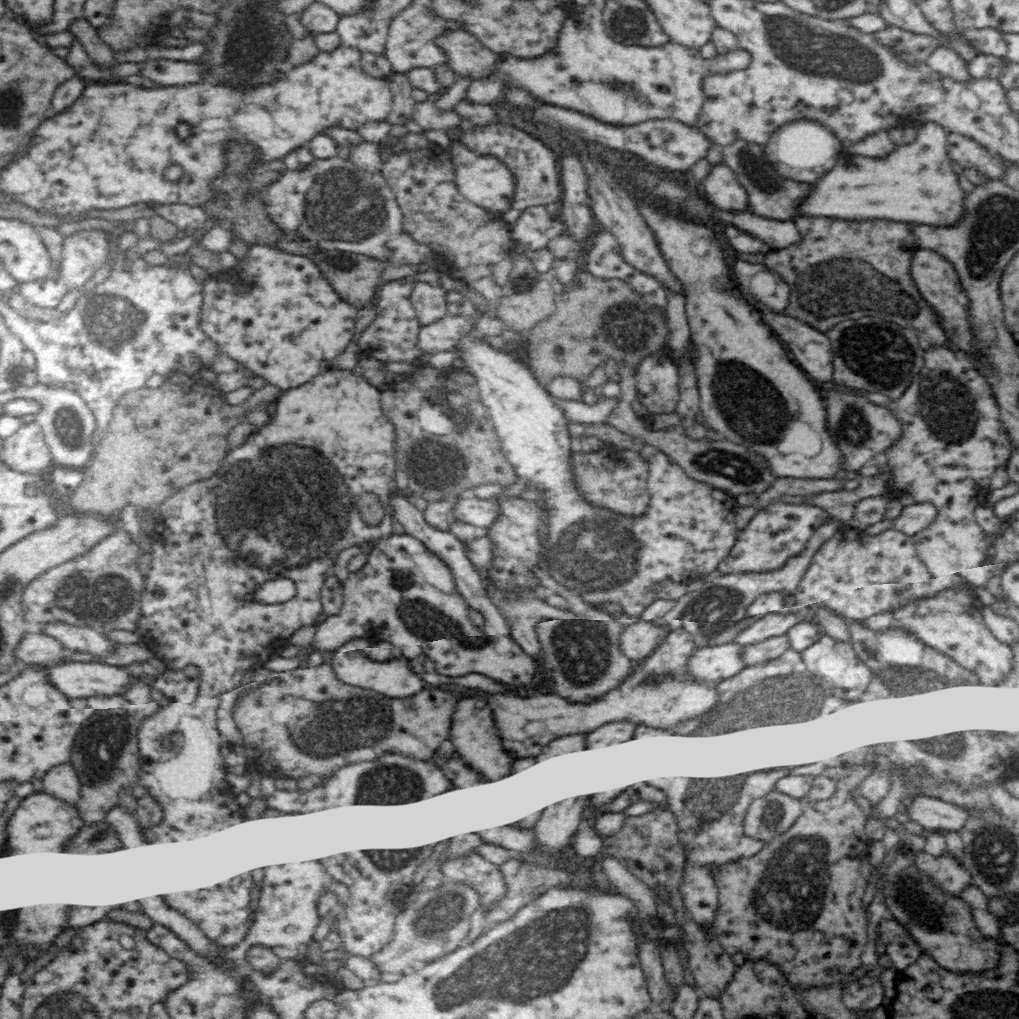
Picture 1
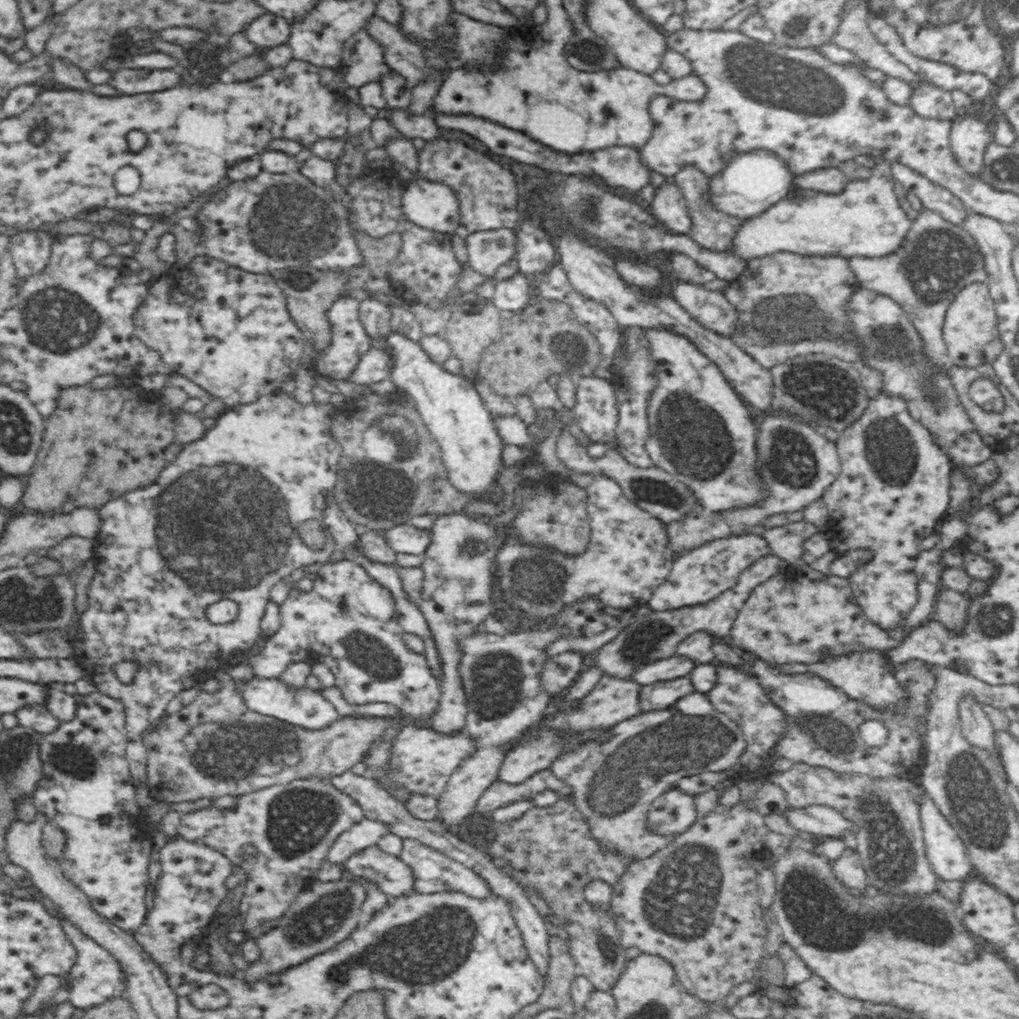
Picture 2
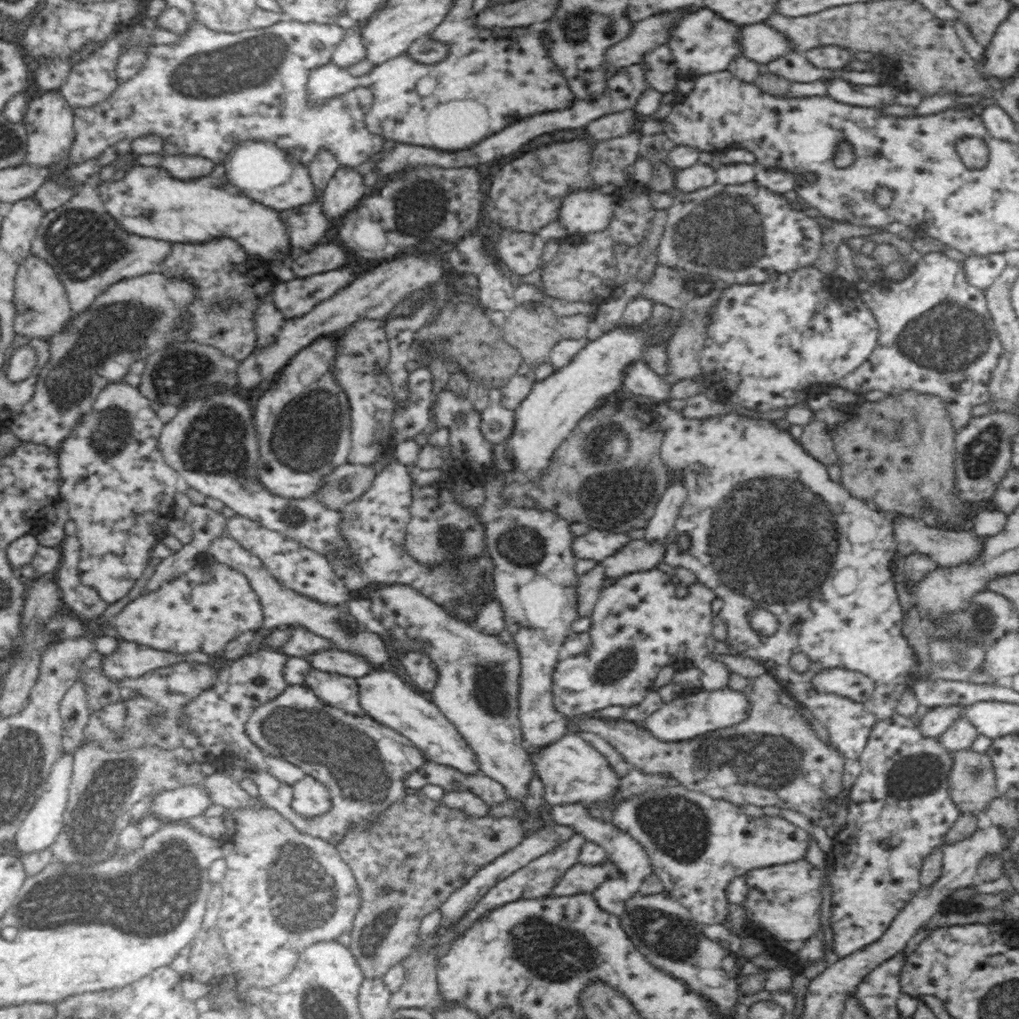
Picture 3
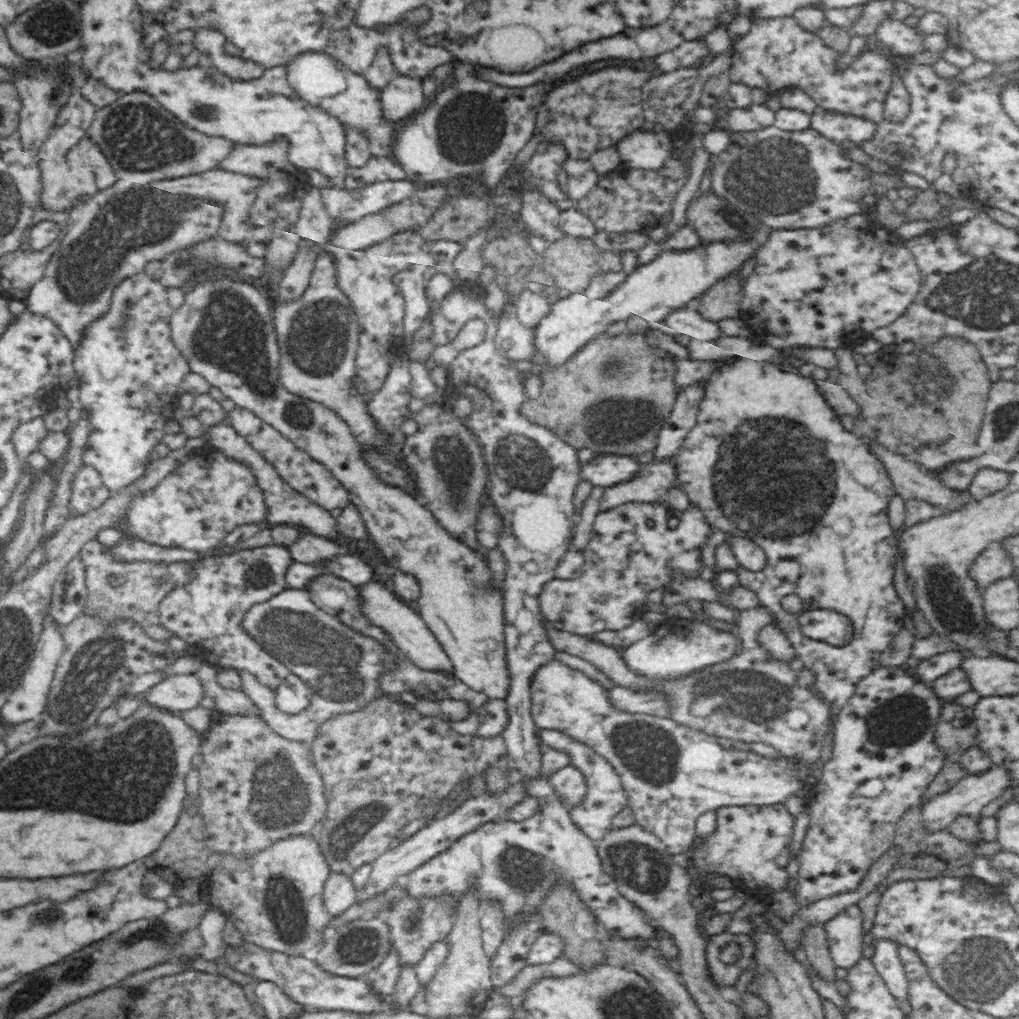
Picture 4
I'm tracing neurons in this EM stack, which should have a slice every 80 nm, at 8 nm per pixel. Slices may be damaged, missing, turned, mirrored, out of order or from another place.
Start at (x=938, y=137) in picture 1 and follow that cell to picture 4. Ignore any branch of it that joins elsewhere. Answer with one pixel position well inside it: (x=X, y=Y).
(x=265, y=112)

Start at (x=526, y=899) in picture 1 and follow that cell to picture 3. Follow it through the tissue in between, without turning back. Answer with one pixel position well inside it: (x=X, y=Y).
(x=536, y=880)

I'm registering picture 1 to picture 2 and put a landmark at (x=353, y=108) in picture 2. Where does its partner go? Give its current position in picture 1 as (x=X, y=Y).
(x=399, y=91)

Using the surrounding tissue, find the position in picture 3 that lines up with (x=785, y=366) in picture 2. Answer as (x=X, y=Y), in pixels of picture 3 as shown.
(x=219, y=354)

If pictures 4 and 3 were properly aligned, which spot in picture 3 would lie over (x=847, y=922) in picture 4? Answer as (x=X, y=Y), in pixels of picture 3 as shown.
(x=880, y=976)

